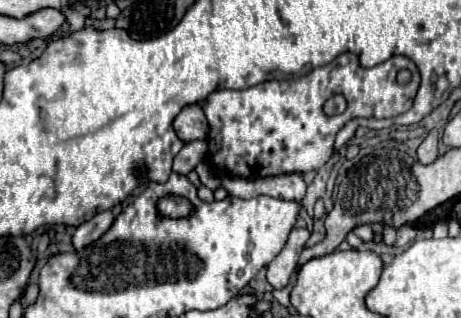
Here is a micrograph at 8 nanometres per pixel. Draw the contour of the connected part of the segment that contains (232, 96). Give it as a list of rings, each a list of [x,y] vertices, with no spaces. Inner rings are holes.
[[[343,53],[341,59],[325,65],[325,67],[315,67],[309,75],[295,77],[295,79],[285,79],[285,81],[265,81],[259,85],[253,85],[243,91],[231,91],[231,89],[219,89],[211,93],[205,99],[203,111],[209,121],[209,133],[207,133],[207,155],[205,163],[209,165],[211,173],[217,177],[243,177],[243,179],[257,179],[257,177],[273,177],[273,175],[283,175],[283,173],[307,173],[307,171],[319,171],[329,157],[333,155],[333,141],[339,129],[343,129],[351,119],[355,117],[365,117],[365,119],[387,119],[405,113],[411,109],[413,99],[419,89],[419,71],[415,63],[405,56],[394,56],[375,65],[371,69],[363,69],[359,63],[359,57],[355,53]],[[409,69],[413,79],[407,85],[399,85],[395,81],[397,71]],[[325,89],[327,89],[327,99],[331,95],[343,93],[347,99],[347,111],[343,115],[329,117],[323,113],[323,103],[325,99]]]

